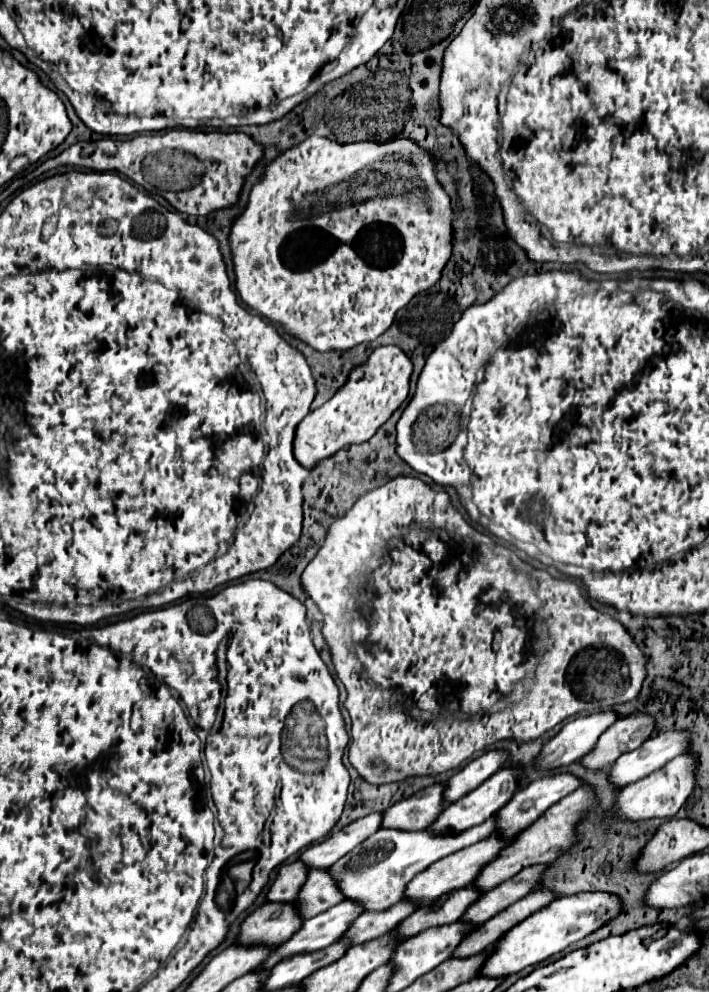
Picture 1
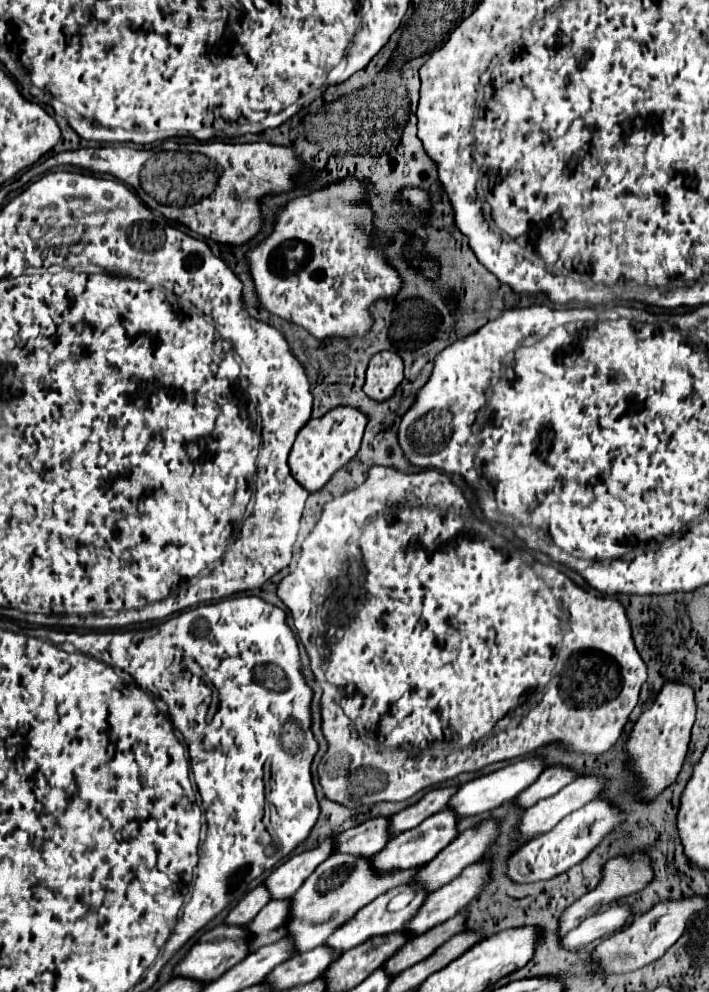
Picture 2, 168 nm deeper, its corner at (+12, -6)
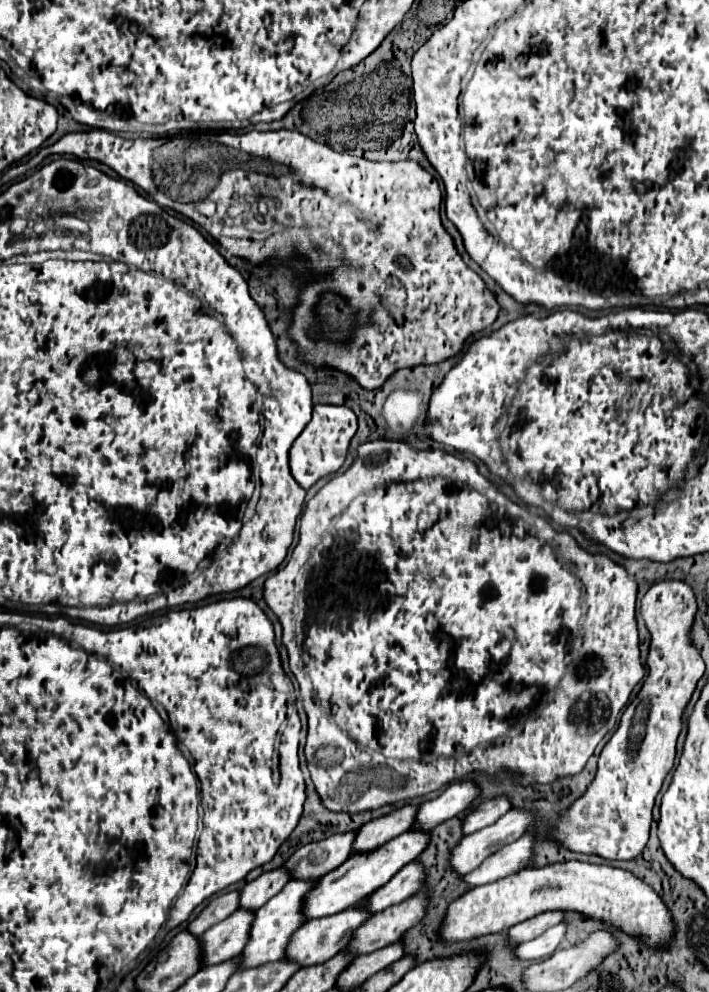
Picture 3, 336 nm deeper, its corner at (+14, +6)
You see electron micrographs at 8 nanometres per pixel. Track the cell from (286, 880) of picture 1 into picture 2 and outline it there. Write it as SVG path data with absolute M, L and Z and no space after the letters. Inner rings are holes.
M258 885L256 889L252 889L236 907L230 909L230 913L226 915L224 919L224 925L238 925L238 927L244 927L248 925L256 913L270 901L270 895L266 891L264 885Z

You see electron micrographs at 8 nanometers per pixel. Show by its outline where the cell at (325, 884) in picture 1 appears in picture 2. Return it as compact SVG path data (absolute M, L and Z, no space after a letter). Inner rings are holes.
M270 901L252 923L246 925L248 933L252 935L252 943L248 943L248 951L256 951L264 945L276 943L286 935L286 921L288 921L288 901Z

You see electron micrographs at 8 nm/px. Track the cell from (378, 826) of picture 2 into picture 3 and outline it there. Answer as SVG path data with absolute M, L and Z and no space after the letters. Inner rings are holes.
M346 831L346 833L330 835L316 843L308 843L300 847L284 863L284 867L292 871L292 877L304 877L304 879L322 877L352 855L354 839L356 839L356 831Z

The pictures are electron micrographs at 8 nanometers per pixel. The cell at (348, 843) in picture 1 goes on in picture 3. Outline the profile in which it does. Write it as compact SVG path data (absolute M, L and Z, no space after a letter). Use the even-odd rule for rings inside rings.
M278 867L278 869L262 873L260 877L256 877L254 881L244 885L244 889L242 889L242 907L256 911L270 897L274 897L290 879L292 879L292 875L286 867Z

